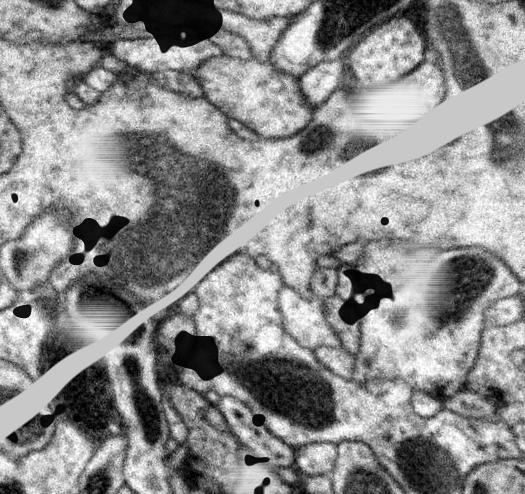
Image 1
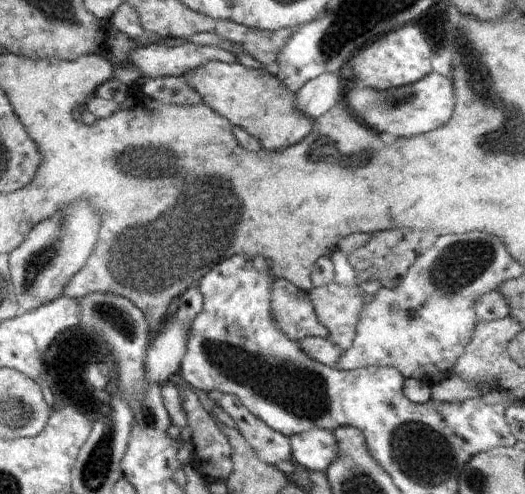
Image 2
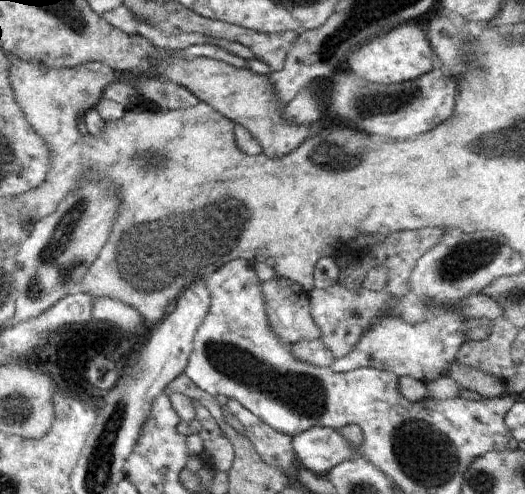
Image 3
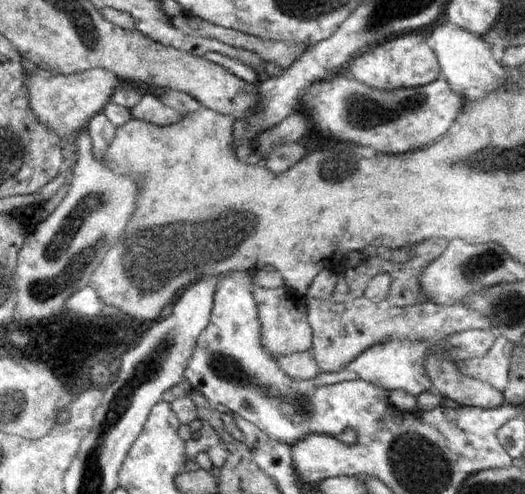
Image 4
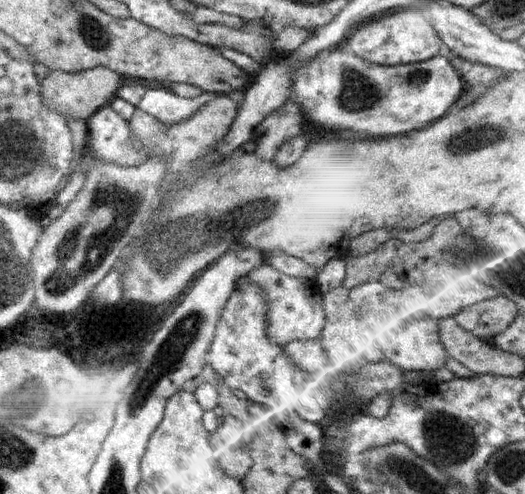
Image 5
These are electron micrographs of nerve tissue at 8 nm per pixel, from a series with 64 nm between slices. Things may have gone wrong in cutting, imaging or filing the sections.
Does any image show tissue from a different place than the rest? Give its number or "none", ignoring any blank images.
none

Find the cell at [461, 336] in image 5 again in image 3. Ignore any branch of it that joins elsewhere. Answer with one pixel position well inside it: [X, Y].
[470, 379]

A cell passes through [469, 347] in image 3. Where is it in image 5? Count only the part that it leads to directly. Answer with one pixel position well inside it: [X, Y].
[517, 340]

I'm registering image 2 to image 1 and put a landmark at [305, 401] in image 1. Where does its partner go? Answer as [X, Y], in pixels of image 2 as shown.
[298, 390]

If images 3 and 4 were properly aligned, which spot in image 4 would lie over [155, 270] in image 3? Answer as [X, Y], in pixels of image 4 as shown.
[152, 274]

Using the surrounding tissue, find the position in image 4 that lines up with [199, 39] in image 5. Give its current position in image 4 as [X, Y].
[199, 50]

